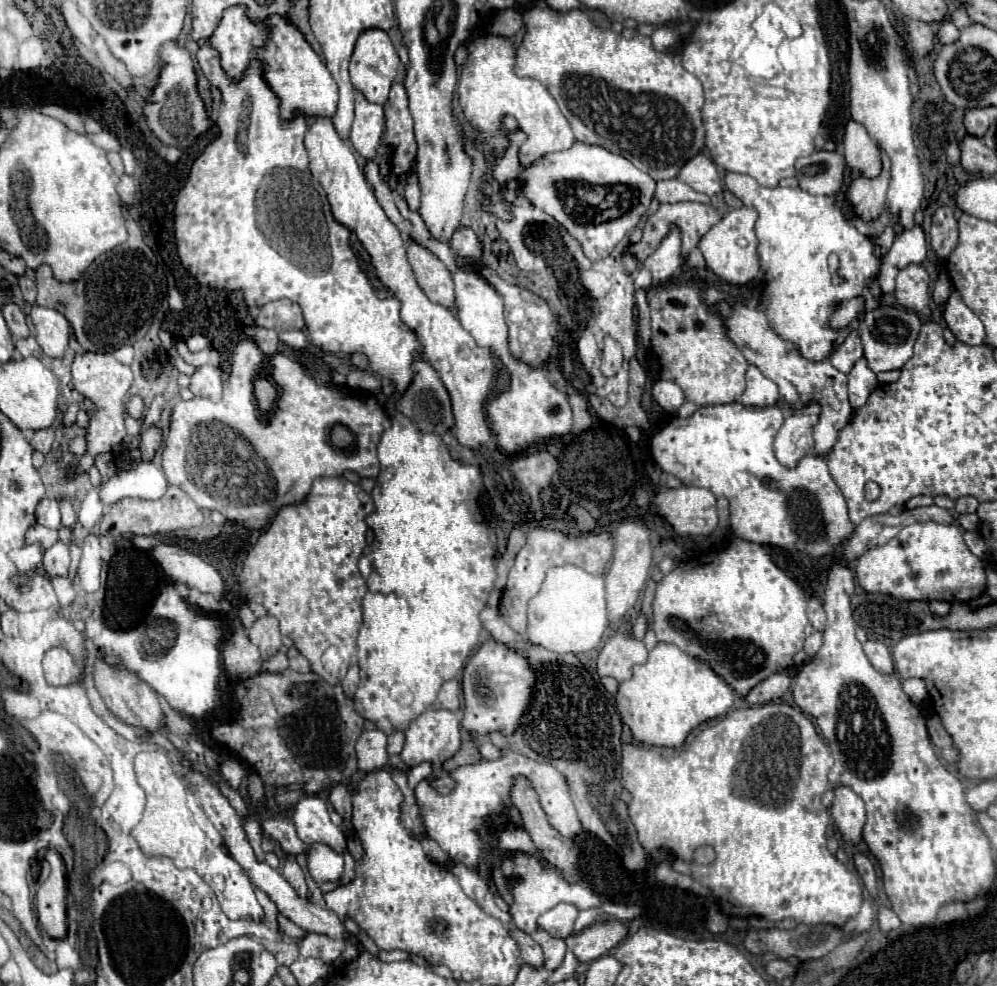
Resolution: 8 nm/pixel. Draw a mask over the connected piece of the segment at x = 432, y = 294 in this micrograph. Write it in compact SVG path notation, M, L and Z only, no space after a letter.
M408 242L408 262L424 294L446 308L454 310L454 282L448 268L418 242Z

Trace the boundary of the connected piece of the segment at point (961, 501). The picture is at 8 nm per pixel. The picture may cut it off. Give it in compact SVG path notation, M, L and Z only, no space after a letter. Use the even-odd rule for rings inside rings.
M962 496L956 500L956 514L966 514L966 512L976 512L978 500L974 496Z

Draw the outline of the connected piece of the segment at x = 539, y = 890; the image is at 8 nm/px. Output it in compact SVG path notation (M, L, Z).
M512 852L510 856L502 858L502 874L506 878L506 884L512 892L512 904L510 904L510 918L512 918L512 926L506 926L508 930L514 928L530 934L542 948L544 952L544 968L546 970L556 970L562 960L564 960L564 952L566 952L566 942L564 938L554 938L550 936L550 932L538 928L538 916L542 912L548 912L550 908L554 908L556 904L560 902L569 902L577 906L579 910L585 910L594 908L594 906L600 906L605 900L598 898L595 892L592 892L592 888L580 884L580 882L568 882L566 876L554 868L552 864L540 864L540 858L528 854L528 852Z

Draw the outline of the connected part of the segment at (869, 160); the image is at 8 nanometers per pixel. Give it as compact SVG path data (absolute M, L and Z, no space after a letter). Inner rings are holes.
M852 118L846 124L842 146L844 146L846 162L852 170L858 170L868 178L874 178L880 174L882 164L880 164L878 144L870 138L866 128L862 128L862 124L854 122Z

